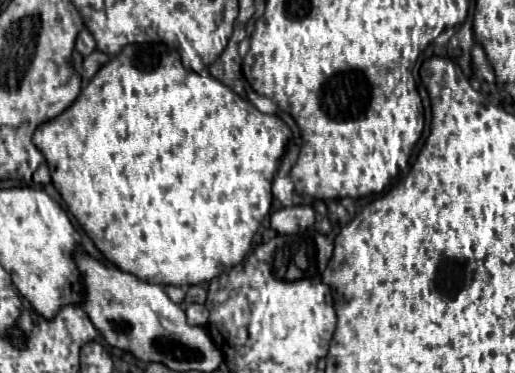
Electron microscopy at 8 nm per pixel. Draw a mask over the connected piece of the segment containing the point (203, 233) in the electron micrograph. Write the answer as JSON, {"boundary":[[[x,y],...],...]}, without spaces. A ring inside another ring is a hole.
{"boundary":[[[131,44],[125,46],[113,60],[109,60],[93,78],[91,82],[81,90],[79,98],[57,118],[41,124],[35,134],[33,142],[43,152],[53,186],[65,200],[69,212],[77,218],[77,222],[87,230],[87,236],[93,240],[93,244],[103,252],[103,256],[113,262],[119,270],[129,272],[137,276],[143,282],[149,284],[173,284],[173,286],[191,286],[191,284],[203,284],[213,280],[215,276],[227,272],[235,264],[239,264],[249,246],[251,240],[261,226],[261,220],[271,210],[271,180],[279,168],[279,160],[285,152],[285,146],[291,138],[289,126],[273,116],[259,112],[251,102],[235,94],[229,86],[217,82],[217,78],[209,74],[197,74],[191,70],[185,70],[181,64],[181,58],[175,48],[169,48],[165,44]]]}

